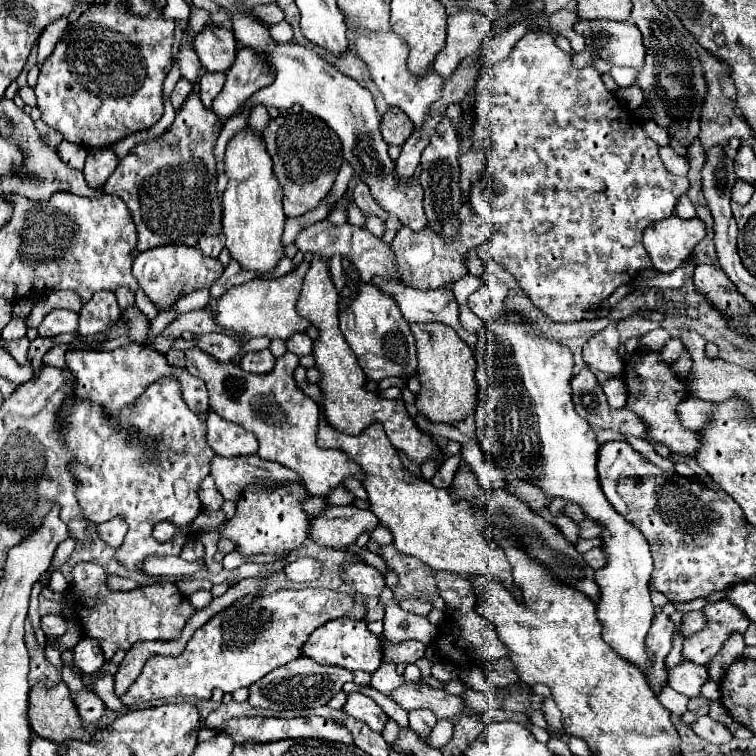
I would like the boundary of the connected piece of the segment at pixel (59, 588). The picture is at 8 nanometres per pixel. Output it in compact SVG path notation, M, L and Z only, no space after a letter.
M53 570L51 572L51 590L53 592L63 592L69 588L69 582L67 578L61 574L61 570Z

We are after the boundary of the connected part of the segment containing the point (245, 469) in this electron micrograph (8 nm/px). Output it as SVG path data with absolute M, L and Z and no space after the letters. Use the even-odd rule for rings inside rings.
M257 454L253 456L235 456L221 458L215 456L209 460L211 476L215 480L217 490L225 500L237 500L237 496L245 490L247 484L289 484L299 482L299 476L289 468L261 460Z

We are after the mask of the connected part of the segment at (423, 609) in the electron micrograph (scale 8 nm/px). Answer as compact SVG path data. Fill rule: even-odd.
M413 599L413 600L402 600L399 605L403 610L414 613L416 615L427 616L428 613L432 610L432 604L426 600L421 601L421 599Z

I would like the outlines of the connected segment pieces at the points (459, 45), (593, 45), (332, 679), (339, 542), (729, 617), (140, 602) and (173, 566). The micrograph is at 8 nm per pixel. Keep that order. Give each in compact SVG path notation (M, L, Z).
M459 10L447 18L447 44L435 56L433 70L449 78L461 60L479 52L485 38L489 38L489 20L475 10Z
M579 20L573 30L587 40L587 50L617 66L641 70L645 48L641 32L631 22L613 20Z
M297 658L285 666L269 672L261 680L257 680L257 684L251 684L247 702L255 708L271 708L271 710L317 708L317 706L325 706L331 700L331 696L337 690L341 690L341 686L349 680L353 680L353 674L345 668L321 666L321 664L313 662L311 658Z
M333 506L311 520L311 538L321 546L345 548L357 540L359 534L371 534L379 520L371 510L357 506Z
M719 600L705 606L705 616L709 620L709 626L701 630L699 634L689 636L683 642L681 656L683 660L709 666L713 656L723 648L723 642L733 632L745 632L749 626L749 618L741 608L731 604L729 600Z
M79 562L73 568L71 586L81 594L75 610L85 620L85 636L99 640L105 660L109 660L117 650L129 650L141 640L177 640L189 616L197 612L189 598L183 596L171 582L157 582L129 592L111 592L105 588L105 580L107 574L97 564Z
M151 556L141 564L141 572L145 576L181 576L181 574L195 574L205 570L205 564L199 566L197 562L185 562L179 556Z

